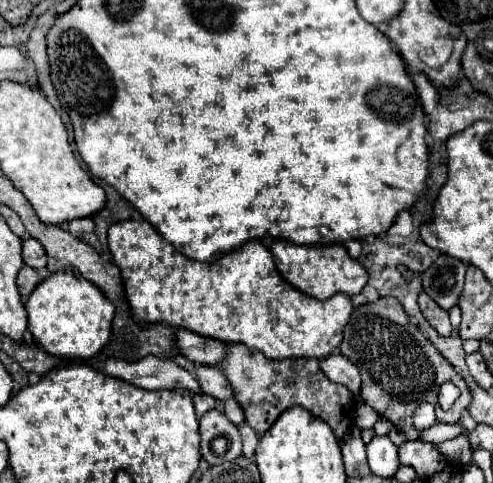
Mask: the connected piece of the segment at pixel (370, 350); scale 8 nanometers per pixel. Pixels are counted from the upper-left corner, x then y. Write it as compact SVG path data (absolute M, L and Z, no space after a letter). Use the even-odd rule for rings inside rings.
M380 297L376 303L366 303L352 311L352 317L344 327L340 353L360 369L360 397L364 403L378 411L380 417L388 419L412 441L418 437L418 431L412 425L412 413L420 401L426 399L428 403L436 405L436 417L442 423L458 423L460 413L470 403L470 389L466 387L464 379L420 333L420 329L408 321L406 311L394 297ZM446 381L452 381L460 389L460 397L448 411L438 405L438 393Z

